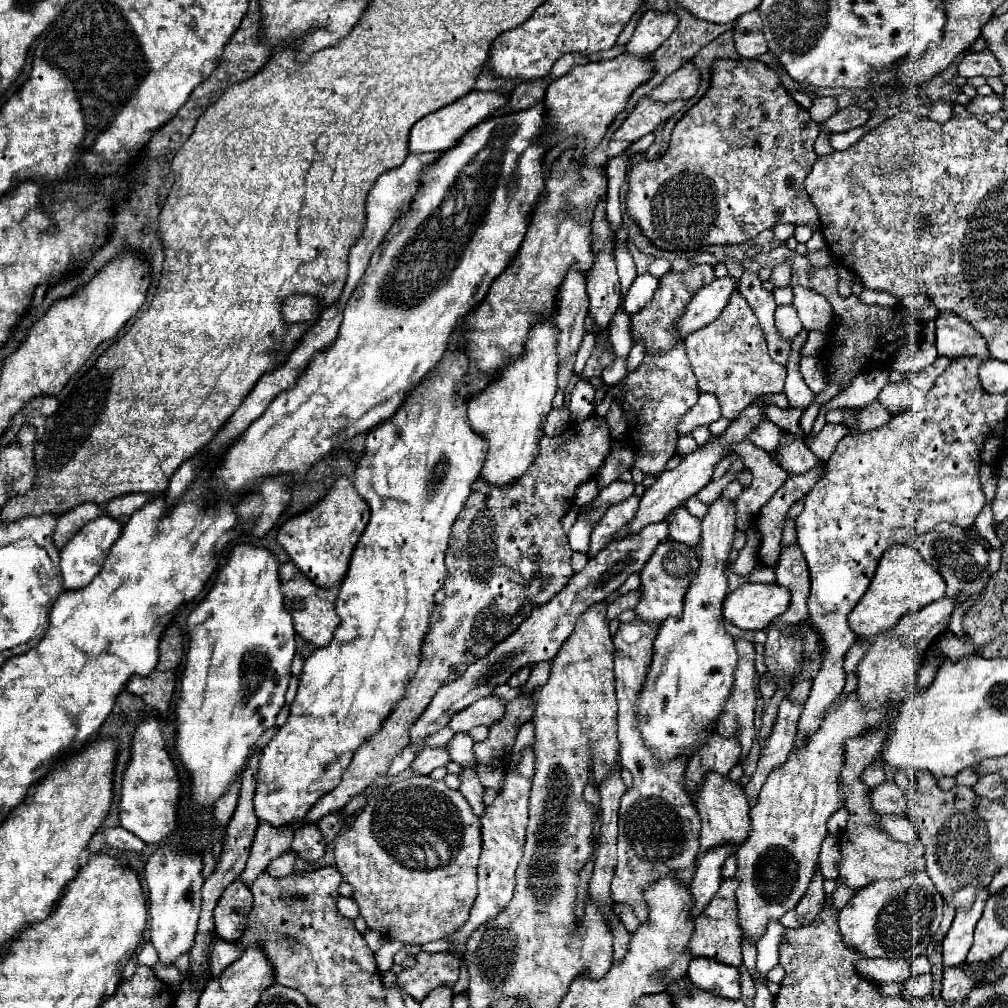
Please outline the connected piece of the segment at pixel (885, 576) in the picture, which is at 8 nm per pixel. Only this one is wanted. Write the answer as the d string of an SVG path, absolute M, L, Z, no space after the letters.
M892 545L882 555L868 591L858 601L858 605L852 609L852 613L848 617L850 629L858 637L872 639L878 633L892 629L902 615L920 611L922 607L942 599L944 591L946 591L944 579L940 577L940 573L936 573L936 569L932 569L920 557L920 553L914 549L914 545Z

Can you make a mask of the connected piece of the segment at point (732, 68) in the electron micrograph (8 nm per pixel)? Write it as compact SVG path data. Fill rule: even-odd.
M718 59L712 67L712 85L708 89L708 93L692 107L686 111L686 115L676 123L674 131L672 131L672 139L670 139L670 147L668 151L658 157L656 161L648 161L642 159L638 161L632 171L630 171L630 191L628 191L628 201L626 201L626 211L630 215L630 219L638 225L638 229L648 237L648 241L662 251L698 251L702 247L708 245L732 245L732 243L744 243L754 239L760 231L772 229L778 223L792 223L792 225L810 225L812 229L820 229L820 221L816 215L816 207L812 205L810 197L806 195L804 189L804 179L810 173L812 165L816 163L816 153L814 153L814 141L820 133L820 127L810 119L810 113L806 109L802 109L792 97L790 93L782 87L780 77L766 67L760 61L750 61L750 59L740 59L740 61L724 61Z

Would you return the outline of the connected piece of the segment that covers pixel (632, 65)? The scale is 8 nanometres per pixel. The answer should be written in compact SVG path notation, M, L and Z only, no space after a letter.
M622 53L614 59L576 65L576 69L570 69L570 73L552 81L544 99L548 105L548 117L552 119L548 131L554 131L548 133L550 143L556 145L560 139L580 135L586 139L586 149L594 149L606 135L606 129L612 125L612 121L626 109L628 97L634 93L634 89L648 81L648 73L652 73L652 65L648 65L648 61L650 59Z

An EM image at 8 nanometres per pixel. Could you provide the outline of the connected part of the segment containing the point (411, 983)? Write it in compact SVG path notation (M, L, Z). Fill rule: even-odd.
M418 953L416 963L398 975L396 985L416 1001L424 1001L436 987L454 987L462 959L452 953Z

